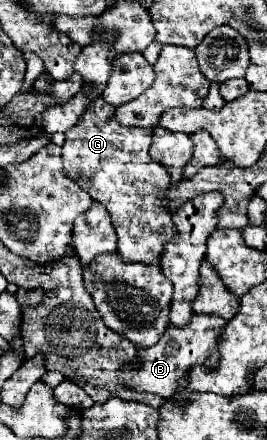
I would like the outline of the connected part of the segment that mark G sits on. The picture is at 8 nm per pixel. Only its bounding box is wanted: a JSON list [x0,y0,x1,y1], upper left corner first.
[62,96,176,264]

